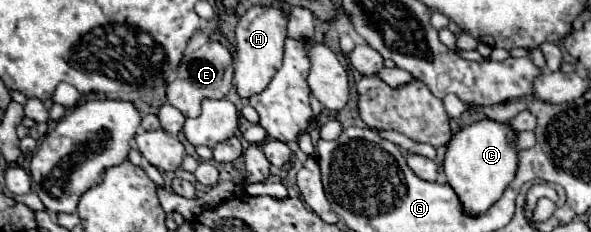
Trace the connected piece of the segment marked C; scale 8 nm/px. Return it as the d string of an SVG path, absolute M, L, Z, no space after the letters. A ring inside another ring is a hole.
M480 120L452 136L446 150L444 174L448 186L456 192L464 214L482 216L490 210L494 202L500 200L504 188L512 182L512 176L516 174L516 164L518 160L514 132L506 124L498 124L494 120Z

